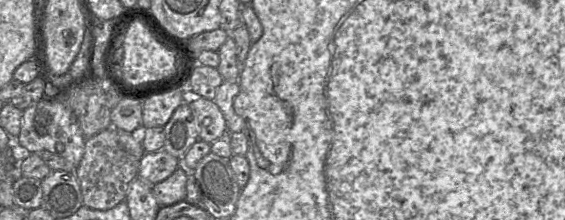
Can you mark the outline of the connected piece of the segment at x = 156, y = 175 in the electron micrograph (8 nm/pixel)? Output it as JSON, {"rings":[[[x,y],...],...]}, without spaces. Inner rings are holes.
{"rings":[[[164,149],[146,152],[139,161],[138,177],[154,185],[168,178],[180,166],[181,159]]]}

